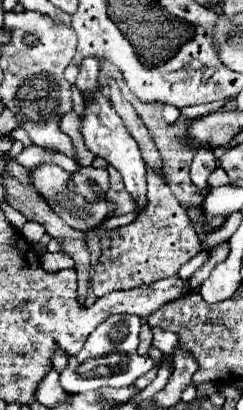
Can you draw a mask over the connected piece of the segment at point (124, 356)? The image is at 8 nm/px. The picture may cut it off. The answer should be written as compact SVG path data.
M113 314L105 322L101 322L87 338L83 350L77 356L69 358L69 366L61 374L61 386L71 394L83 394L105 386L123 388L131 386L139 376L155 368L155 362L151 358L137 354L141 324L141 318L135 314Z

